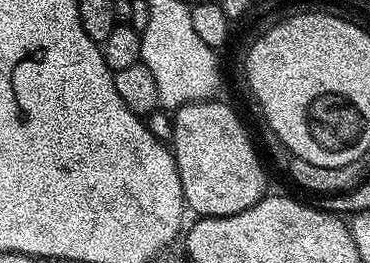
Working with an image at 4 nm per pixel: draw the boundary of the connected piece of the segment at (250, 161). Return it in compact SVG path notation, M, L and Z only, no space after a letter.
M210 100L176 107L172 115L173 159L179 168L185 205L203 218L235 216L266 197L265 170L261 158L241 123L241 118L225 102Z

